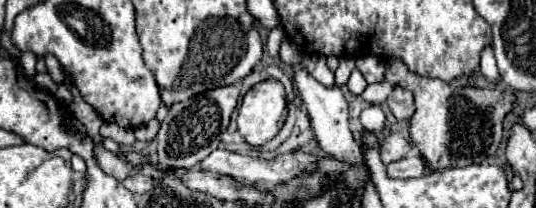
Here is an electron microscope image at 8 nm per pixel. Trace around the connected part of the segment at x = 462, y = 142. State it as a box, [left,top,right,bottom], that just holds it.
[361,58,517,170]

